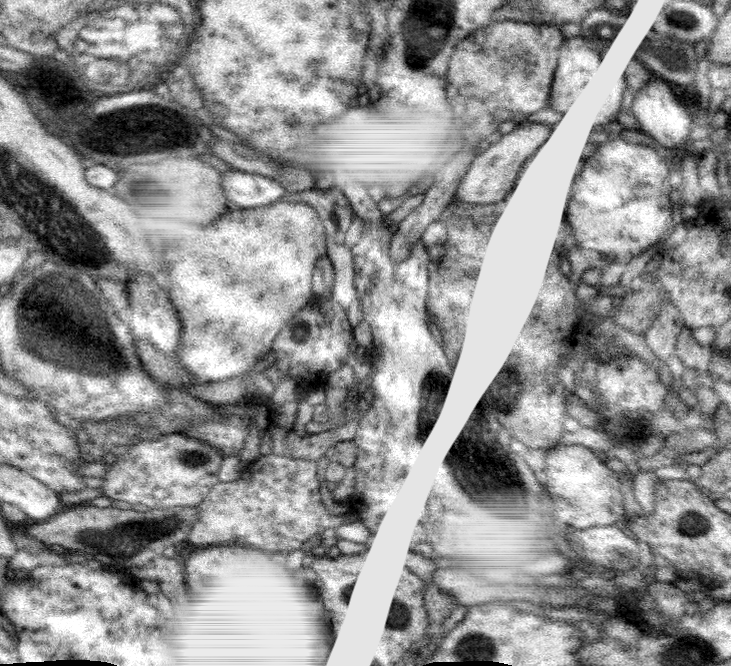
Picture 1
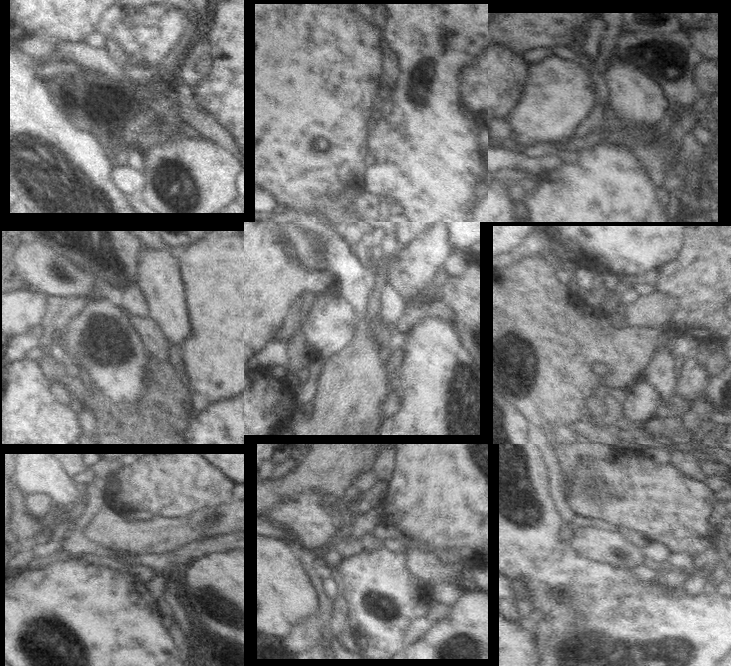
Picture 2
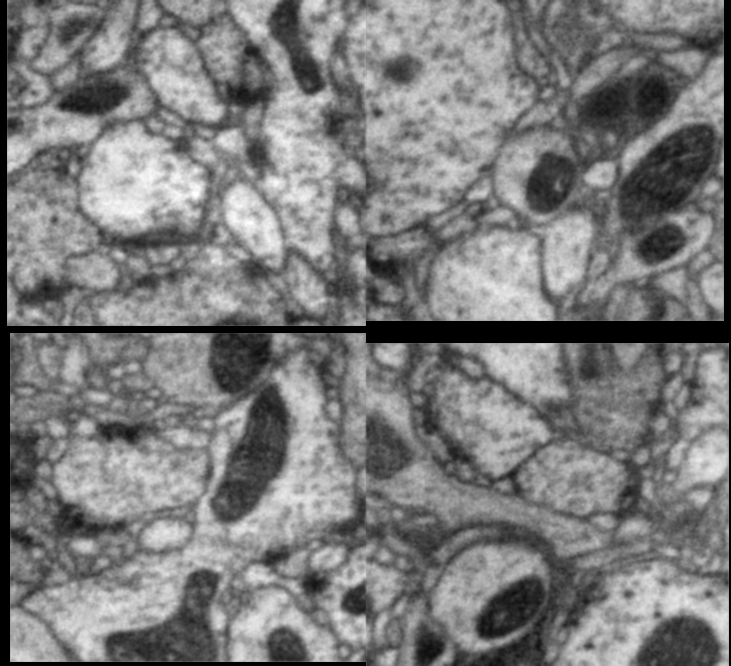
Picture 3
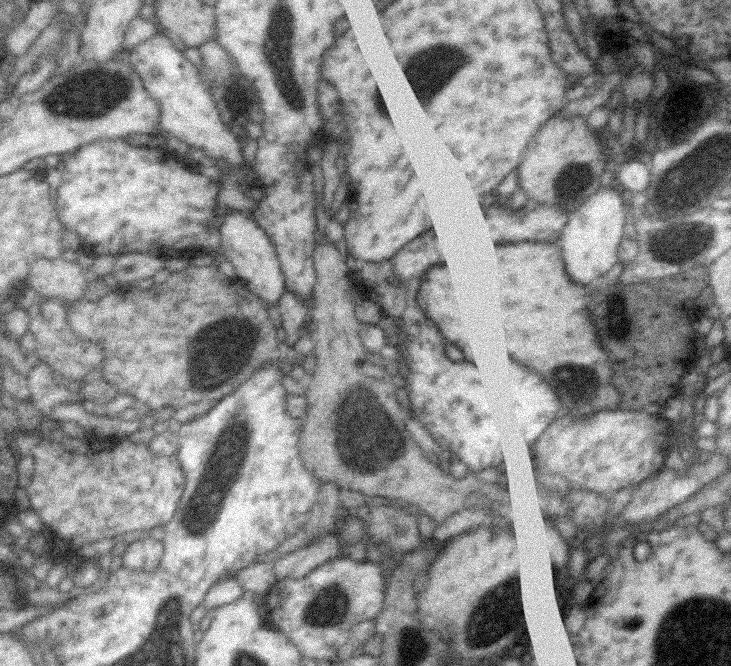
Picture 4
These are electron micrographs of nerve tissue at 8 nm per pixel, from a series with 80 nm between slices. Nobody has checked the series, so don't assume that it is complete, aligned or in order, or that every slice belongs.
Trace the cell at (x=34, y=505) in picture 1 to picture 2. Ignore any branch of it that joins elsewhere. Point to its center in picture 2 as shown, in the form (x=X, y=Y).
(x=37, y=472)

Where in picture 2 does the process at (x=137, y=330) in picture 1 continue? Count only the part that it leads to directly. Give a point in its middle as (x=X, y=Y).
(x=159, y=279)

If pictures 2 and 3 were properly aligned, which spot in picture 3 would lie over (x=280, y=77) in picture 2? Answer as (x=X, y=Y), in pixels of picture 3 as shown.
(x=447, y=68)

